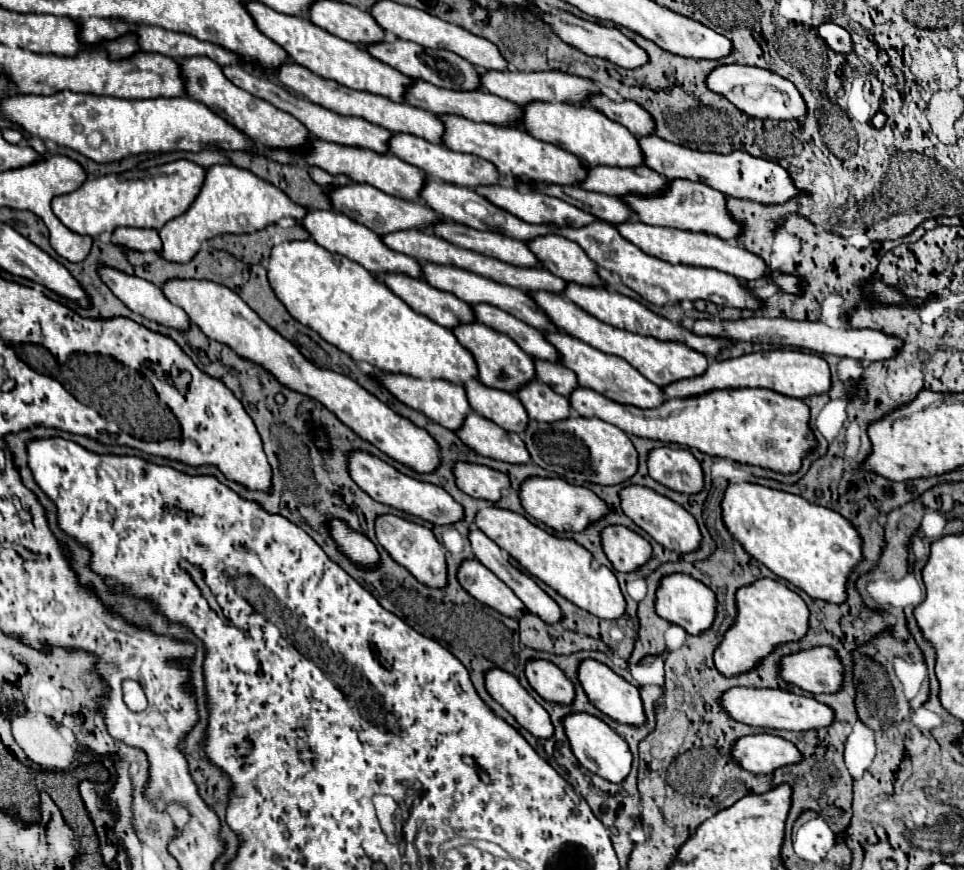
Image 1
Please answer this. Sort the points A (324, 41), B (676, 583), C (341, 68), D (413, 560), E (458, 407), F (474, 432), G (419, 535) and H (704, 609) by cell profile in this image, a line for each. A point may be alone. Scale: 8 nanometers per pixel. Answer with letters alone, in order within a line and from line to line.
A C
B H
D G
E
F

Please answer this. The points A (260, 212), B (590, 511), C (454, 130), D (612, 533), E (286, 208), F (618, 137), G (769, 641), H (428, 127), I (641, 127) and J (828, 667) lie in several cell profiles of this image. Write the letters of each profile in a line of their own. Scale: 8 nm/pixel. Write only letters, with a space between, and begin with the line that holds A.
A E
B
C
D
F
G
H
I
J

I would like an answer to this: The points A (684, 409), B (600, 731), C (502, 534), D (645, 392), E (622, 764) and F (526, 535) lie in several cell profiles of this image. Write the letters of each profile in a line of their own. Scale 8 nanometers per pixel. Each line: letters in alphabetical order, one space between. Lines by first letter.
A
B E
C F
D

